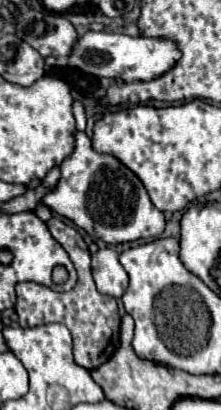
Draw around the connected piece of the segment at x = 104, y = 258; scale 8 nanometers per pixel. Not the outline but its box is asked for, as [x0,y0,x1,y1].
[92,248,128,298]

